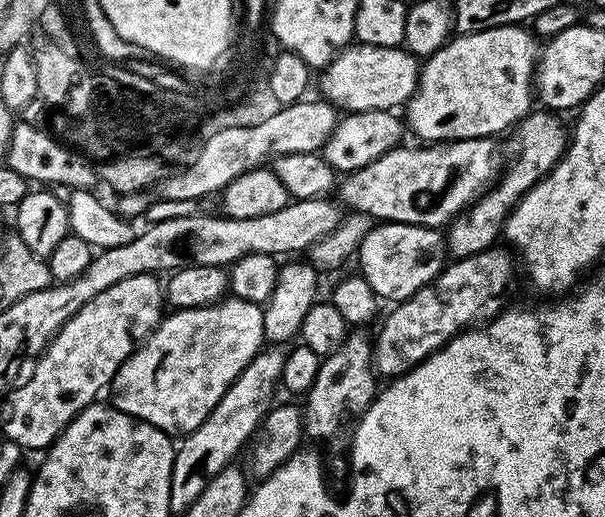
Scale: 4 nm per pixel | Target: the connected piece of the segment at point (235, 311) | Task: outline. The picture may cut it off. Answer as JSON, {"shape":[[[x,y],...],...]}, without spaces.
{"shape":[[[231,295],[209,307],[168,312],[159,326],[121,363],[109,386],[110,404],[125,415],[144,421],[168,435],[186,435],[204,423],[245,367],[264,348],[263,309]]]}

